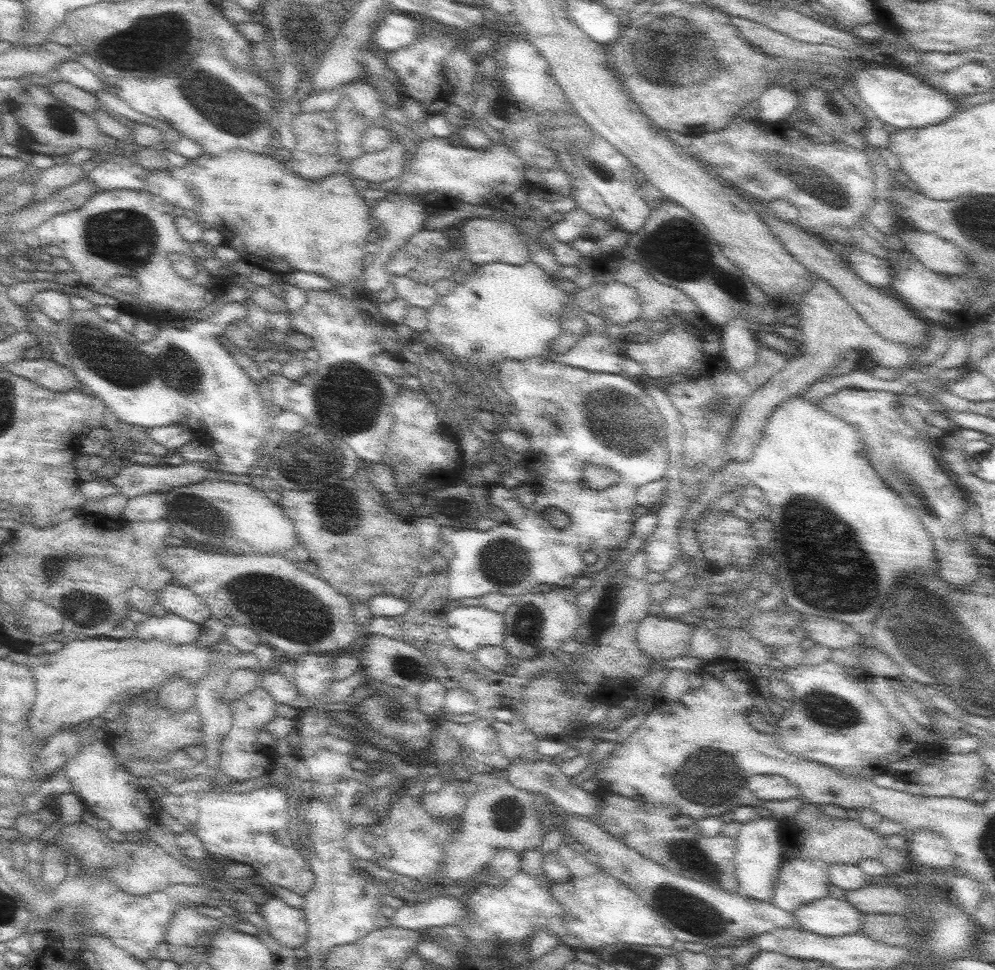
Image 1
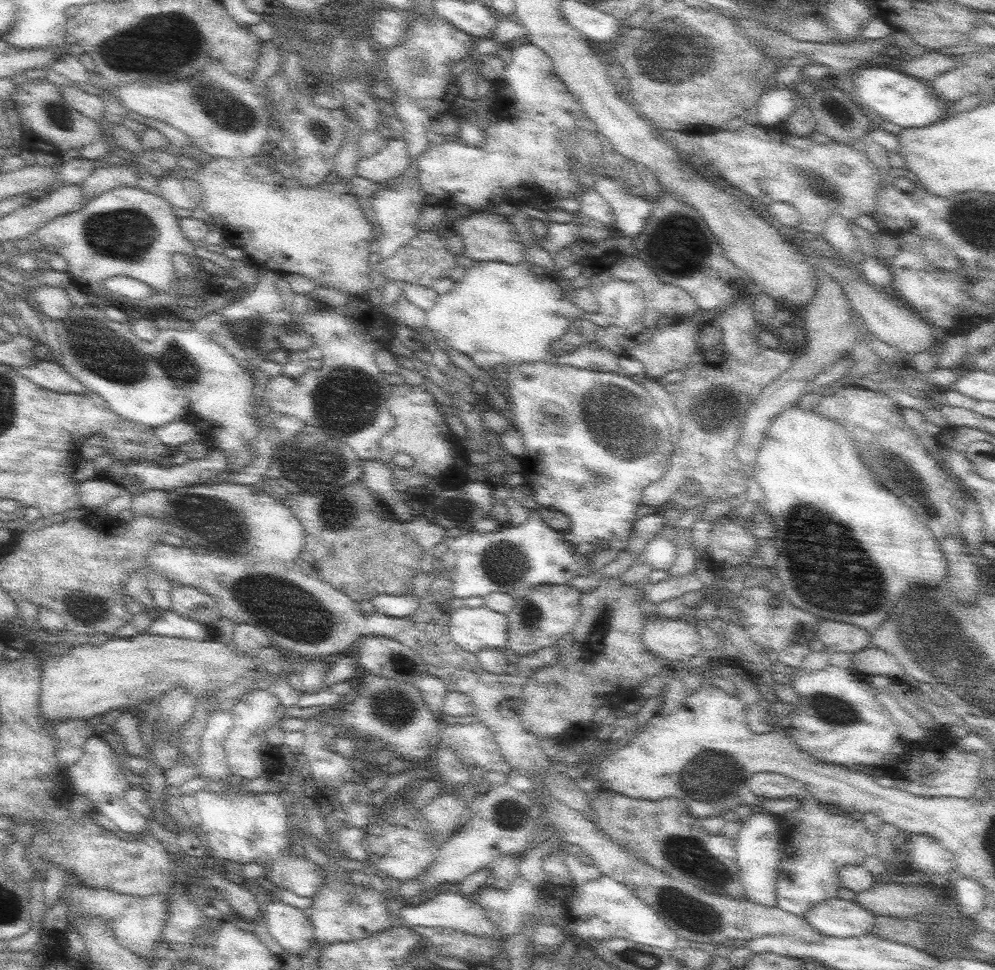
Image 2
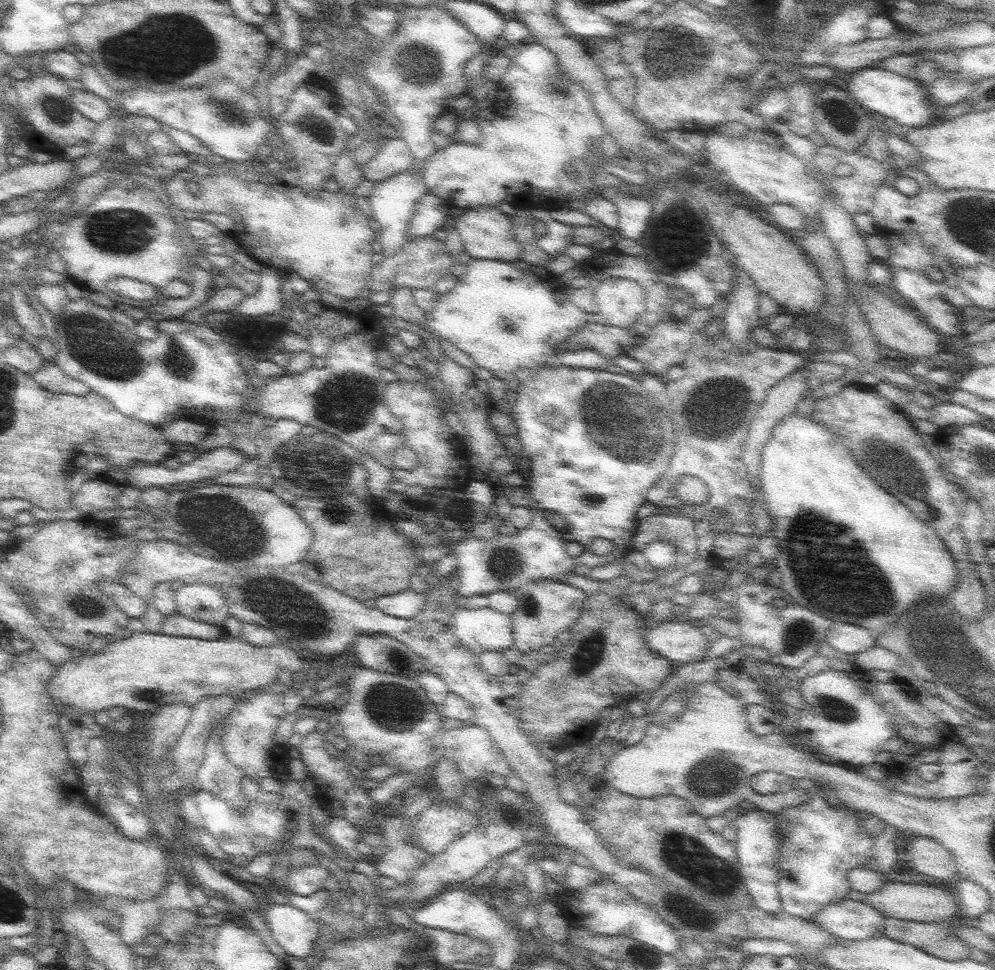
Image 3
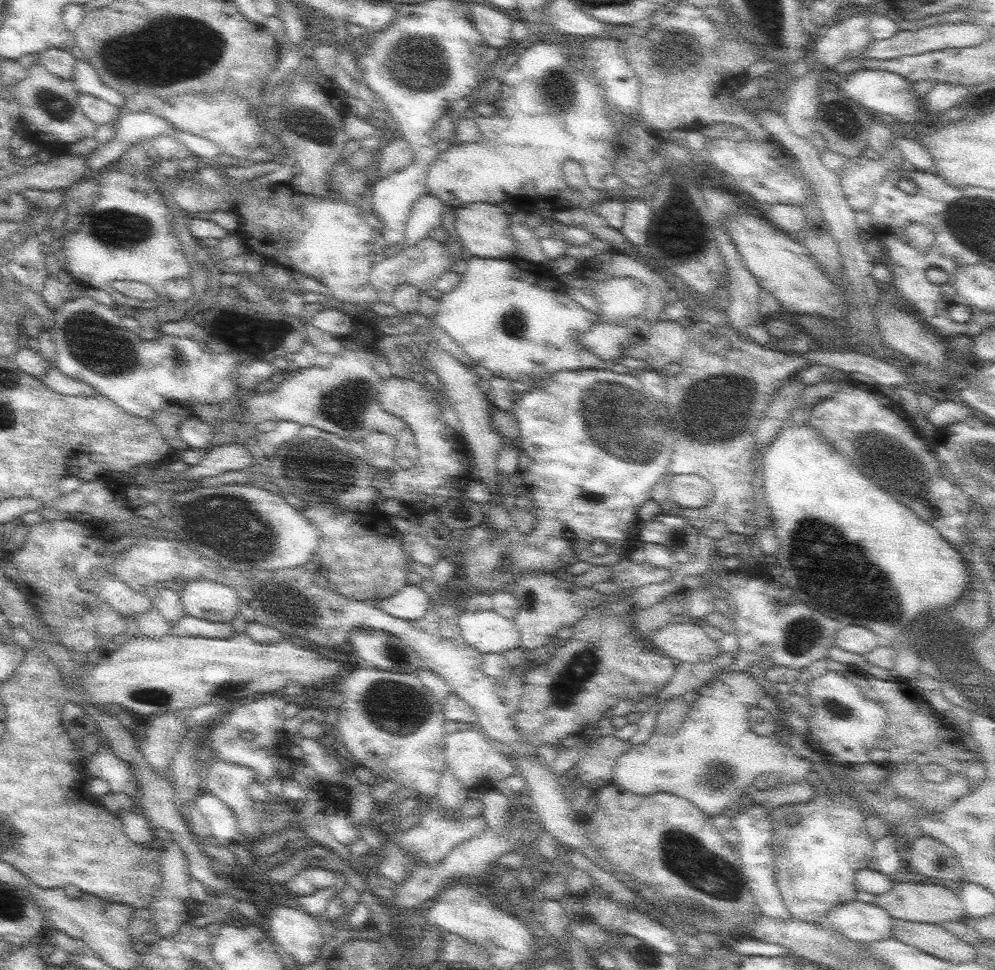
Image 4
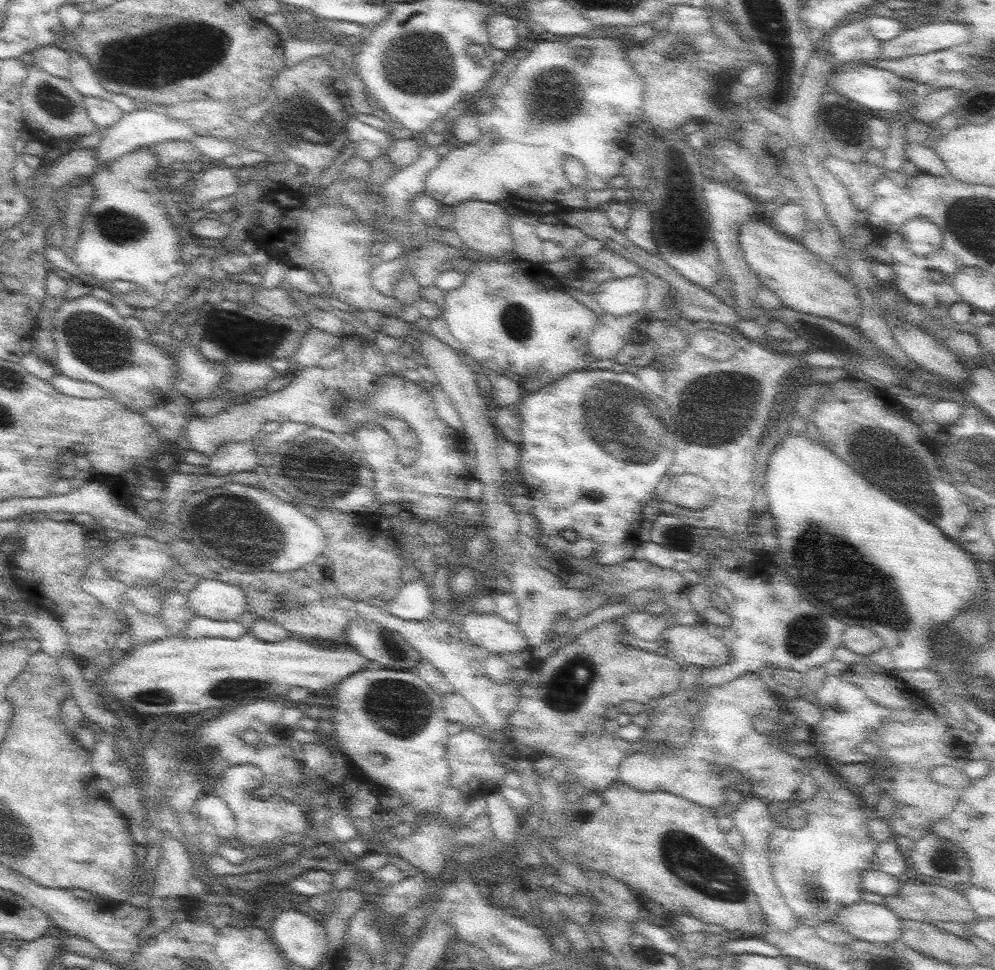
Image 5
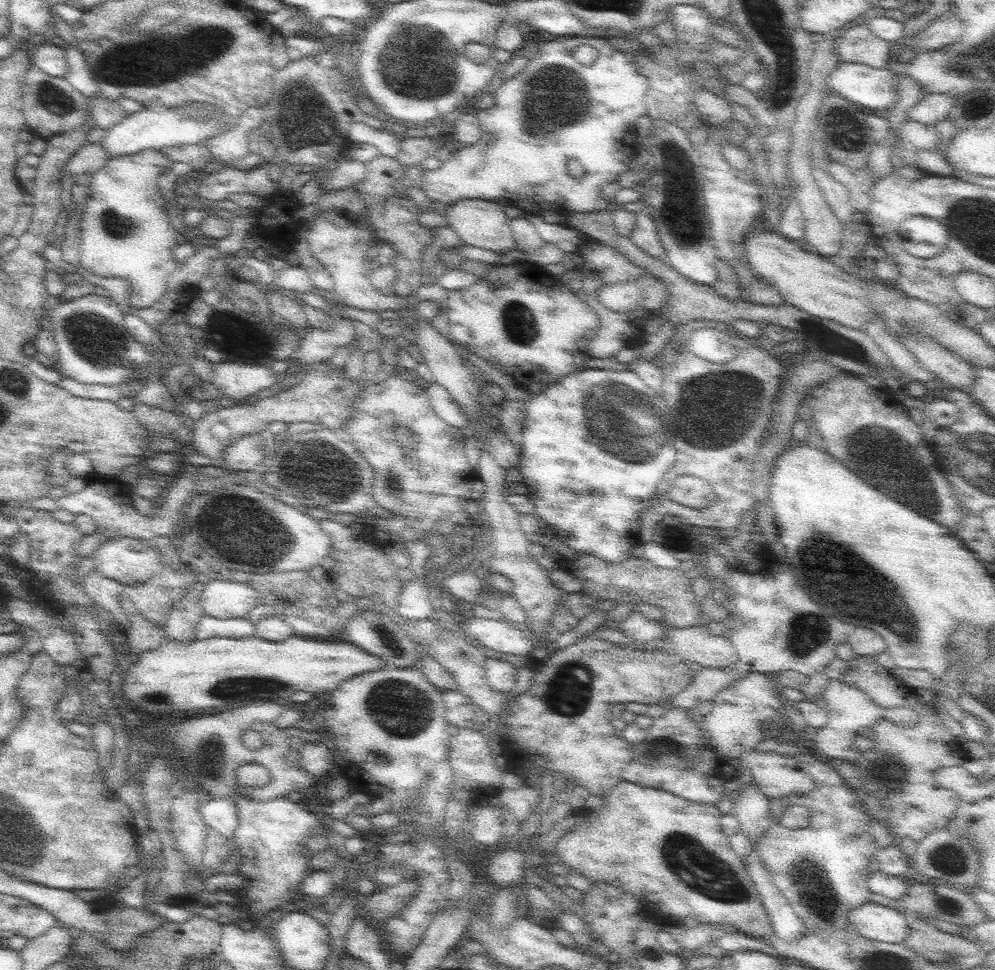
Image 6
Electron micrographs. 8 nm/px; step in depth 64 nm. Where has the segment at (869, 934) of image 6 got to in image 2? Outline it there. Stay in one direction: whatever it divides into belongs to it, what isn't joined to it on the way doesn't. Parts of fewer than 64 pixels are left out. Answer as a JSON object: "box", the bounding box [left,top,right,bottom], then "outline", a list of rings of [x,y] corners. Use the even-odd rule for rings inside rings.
{"box":[801,898,875,938],"outline":[[[841,898],[823,900],[811,906],[811,910],[807,910],[801,918],[805,918],[805,922],[811,924],[819,934],[831,938],[859,938],[869,934],[875,920],[875,916],[857,902]]]}

